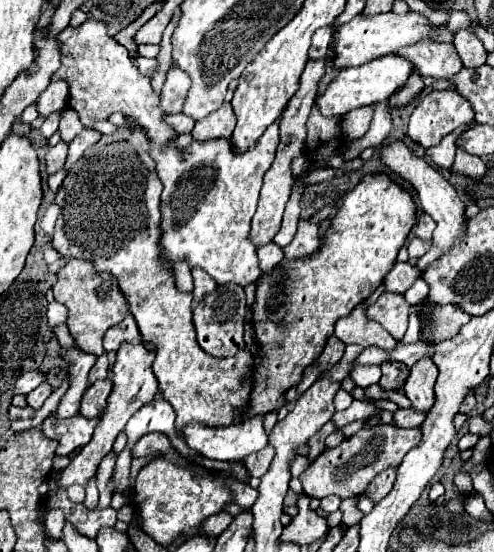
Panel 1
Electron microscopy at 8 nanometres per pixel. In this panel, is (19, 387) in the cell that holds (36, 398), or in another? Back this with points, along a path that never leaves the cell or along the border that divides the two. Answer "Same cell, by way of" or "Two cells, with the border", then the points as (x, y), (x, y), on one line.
Two cells, with the border (26, 396), (30, 392), (32, 392), (34, 388), (41, 386), (44, 382), (47, 381)

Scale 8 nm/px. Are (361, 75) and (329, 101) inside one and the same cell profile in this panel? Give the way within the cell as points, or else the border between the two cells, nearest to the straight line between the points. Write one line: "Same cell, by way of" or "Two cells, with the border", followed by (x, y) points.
Same cell, by way of (359, 86), (329, 94)

